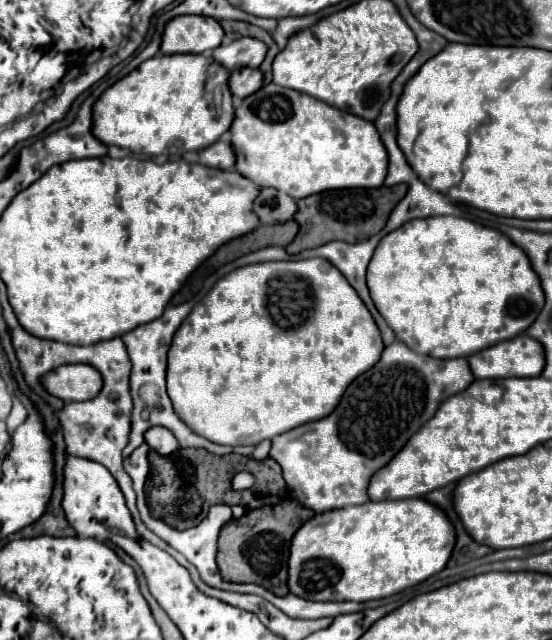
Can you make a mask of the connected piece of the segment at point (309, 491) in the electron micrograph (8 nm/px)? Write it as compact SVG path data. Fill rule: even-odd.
M395 341L383 349L381 359L369 371L347 387L331 415L273 437L269 457L281 465L289 495L315 513L361 505L367 501L369 477L433 417L443 399L467 389L473 379L463 357L431 359Z

